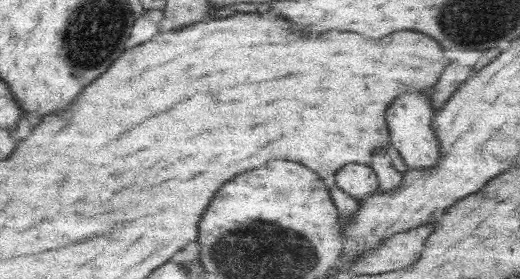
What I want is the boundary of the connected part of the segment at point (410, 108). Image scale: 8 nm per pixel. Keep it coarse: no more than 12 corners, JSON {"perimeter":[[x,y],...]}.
{"perimeter":[[449,64],[431,94],[403,94],[385,120],[407,170],[439,160],[437,112],[475,68]]}

